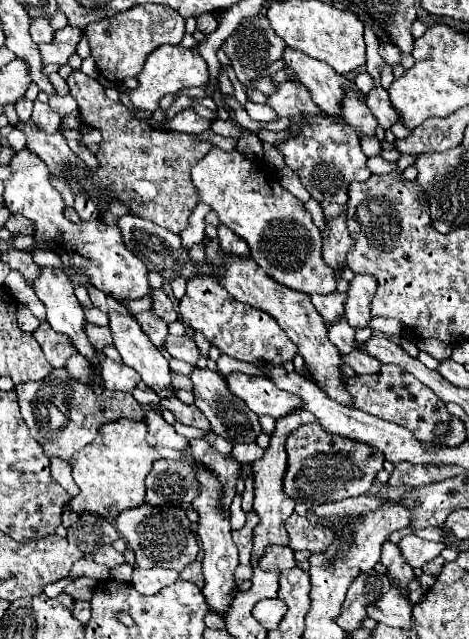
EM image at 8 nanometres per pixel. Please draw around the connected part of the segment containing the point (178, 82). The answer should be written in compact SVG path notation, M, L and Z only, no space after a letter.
M161 45L161 49L155 49L141 73L137 75L137 89L133 89L129 93L131 101L139 107L139 109L147 109L147 111L157 111L159 109L159 101L163 95L175 95L183 89L189 87L201 87L209 83L209 71L207 71L207 63L199 53L193 53L191 49L183 49L181 45Z

